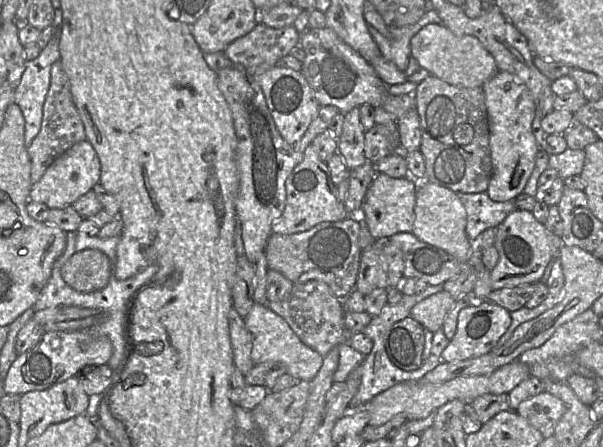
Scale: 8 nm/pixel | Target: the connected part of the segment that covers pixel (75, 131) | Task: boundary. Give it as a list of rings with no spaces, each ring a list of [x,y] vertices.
[[[60,60],[51,68],[50,86],[43,106],[39,133],[27,148],[31,161],[31,182],[38,182],[51,163],[74,144],[86,140],[84,125],[73,102],[70,82]]]

